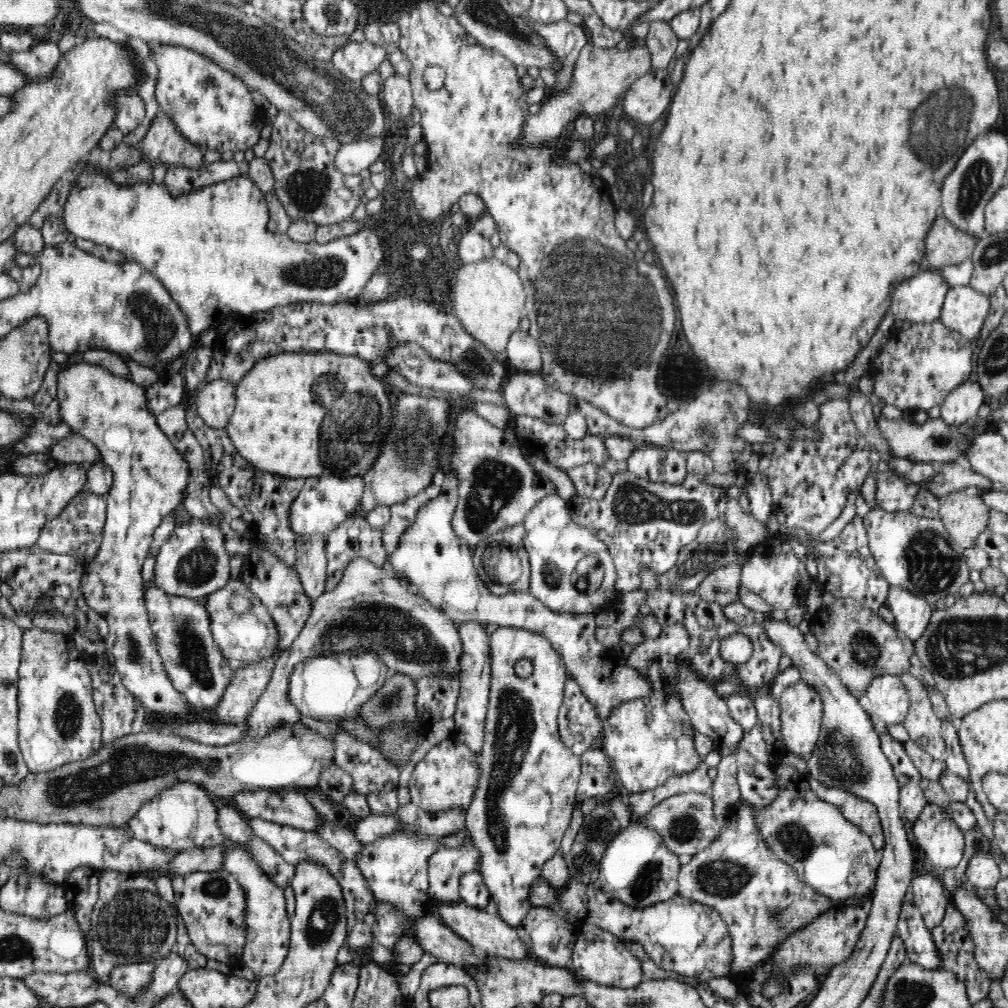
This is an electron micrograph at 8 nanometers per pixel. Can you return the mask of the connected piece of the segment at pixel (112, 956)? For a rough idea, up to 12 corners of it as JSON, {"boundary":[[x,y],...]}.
{"boundary":[[104,869],[87,953],[107,986],[174,951],[156,878]]}

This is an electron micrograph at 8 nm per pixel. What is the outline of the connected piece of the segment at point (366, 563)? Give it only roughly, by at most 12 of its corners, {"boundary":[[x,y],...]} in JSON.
{"boundary":[[366,557],[311,605],[244,739],[302,714],[294,668],[348,649],[415,680],[462,678],[459,629]]}

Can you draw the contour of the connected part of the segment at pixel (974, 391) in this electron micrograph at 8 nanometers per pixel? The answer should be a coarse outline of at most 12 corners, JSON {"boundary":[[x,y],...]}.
{"boundary":[[970,379],[947,394],[941,417],[962,425],[988,402],[980,383]]}

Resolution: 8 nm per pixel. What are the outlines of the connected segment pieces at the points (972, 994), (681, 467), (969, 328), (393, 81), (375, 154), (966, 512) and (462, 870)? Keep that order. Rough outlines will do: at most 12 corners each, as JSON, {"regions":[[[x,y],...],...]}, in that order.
{"regions":[[[949,904],[931,934],[941,969],[966,985],[970,1003],[991,980],[973,956],[964,916]],[[637,446],[627,470],[656,483],[682,484],[687,456]],[[969,284],[949,287],[939,320],[972,341],[989,296]],[[408,77],[383,82],[386,110],[409,122],[413,92]],[[382,137],[341,145],[336,168],[355,174],[372,166],[384,150]],[[961,489],[940,500],[938,518],[962,548],[987,529],[988,505]],[[472,838],[440,847],[428,864],[436,902],[461,901],[459,880],[482,871]]]}

